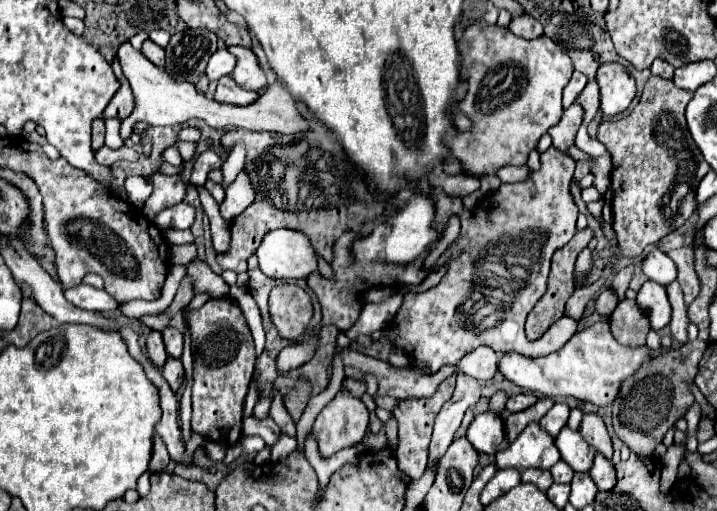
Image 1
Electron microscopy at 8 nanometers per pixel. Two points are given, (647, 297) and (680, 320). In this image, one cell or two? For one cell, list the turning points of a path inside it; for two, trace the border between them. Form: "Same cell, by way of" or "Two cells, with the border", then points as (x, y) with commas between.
Two cells, with the border (666, 287), (669, 303), (672, 305), (672, 319), (671, 321), (669, 321), (669, 325)

